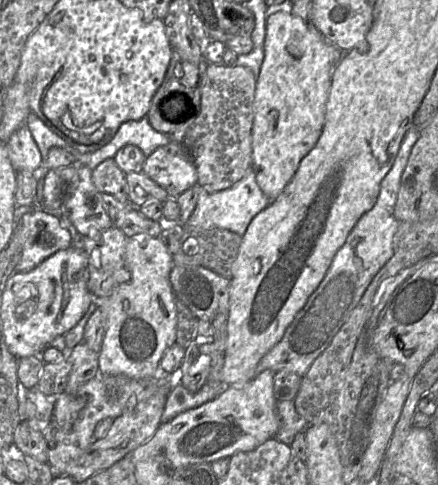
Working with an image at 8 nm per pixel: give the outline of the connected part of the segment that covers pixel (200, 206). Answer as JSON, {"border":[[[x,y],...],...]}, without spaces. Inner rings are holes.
{"border":[[[251,168],[240,181],[229,188],[218,191],[202,188],[195,210],[184,226],[226,229],[242,236],[253,218],[270,202],[270,199],[257,184],[254,170]]]}

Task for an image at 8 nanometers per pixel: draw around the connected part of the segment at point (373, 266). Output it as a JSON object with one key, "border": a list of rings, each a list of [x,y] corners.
{"border":[[[411,126],[408,130],[400,145],[392,168],[381,181],[379,196],[374,207],[363,214],[358,220],[344,245],[334,256],[325,277],[308,298],[304,307],[297,313],[281,340],[262,358],[257,366],[256,374],[264,370],[272,370],[275,373],[281,370],[287,370],[296,373],[300,377],[304,376],[312,363],[329,346],[333,337],[347,321],[376,274],[393,256],[395,252],[395,235],[400,224],[394,216],[394,208],[400,189],[401,176],[407,165],[411,150],[421,135],[421,131],[414,126]]]}

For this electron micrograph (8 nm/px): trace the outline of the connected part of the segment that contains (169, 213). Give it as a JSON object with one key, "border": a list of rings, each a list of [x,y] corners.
{"border":[[[171,140],[147,157],[142,173],[163,187],[170,198],[163,203],[166,222],[179,222],[180,207],[175,198],[197,184],[196,167],[186,148]]]}

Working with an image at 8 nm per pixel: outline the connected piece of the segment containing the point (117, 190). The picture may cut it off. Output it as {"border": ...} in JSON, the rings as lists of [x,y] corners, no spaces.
{"border":[[[113,158],[102,162],[92,171],[92,182],[101,193],[112,195],[118,201],[129,201],[129,188],[126,173]]]}

